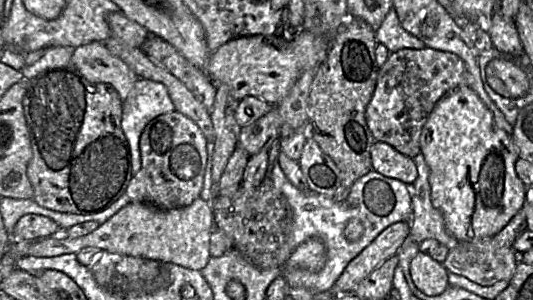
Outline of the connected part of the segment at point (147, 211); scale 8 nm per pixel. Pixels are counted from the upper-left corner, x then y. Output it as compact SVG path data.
M198 197L187 207L171 210L161 210L145 203L129 203L94 231L78 238L70 238L62 232L57 236L21 241L32 241L24 256L54 257L77 254L85 247L97 247L103 252L142 257L200 271L211 258L210 236L213 229L211 203Z

